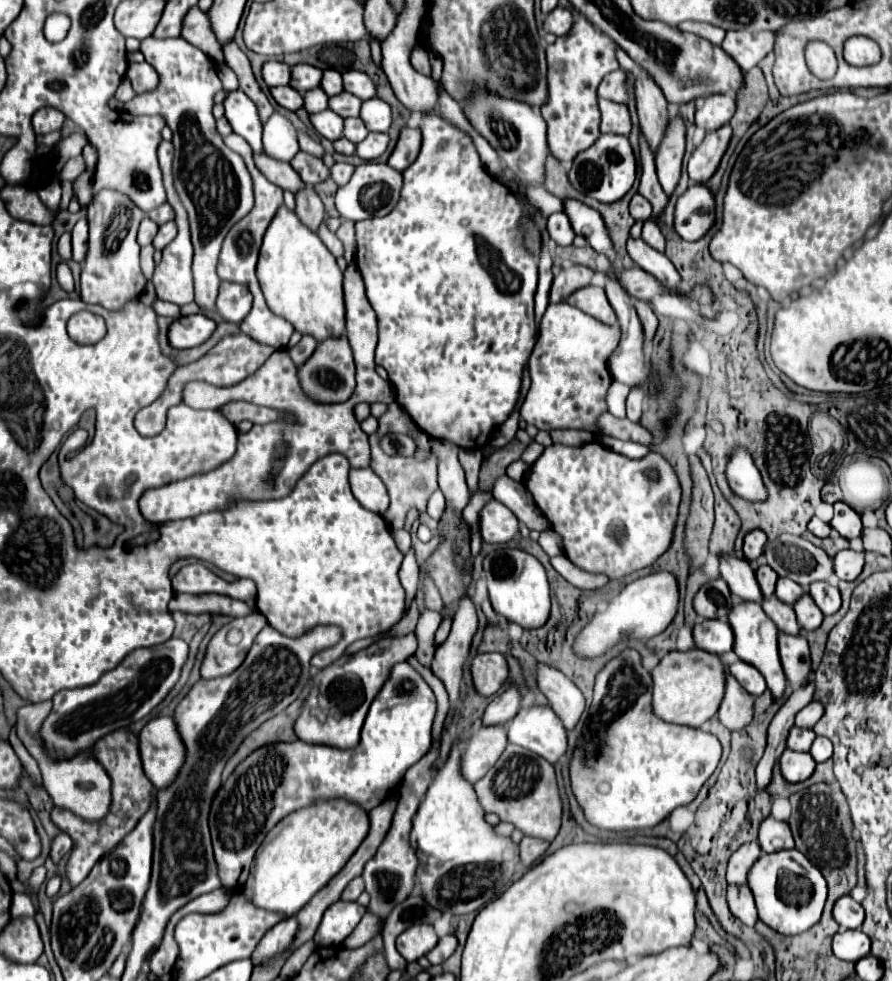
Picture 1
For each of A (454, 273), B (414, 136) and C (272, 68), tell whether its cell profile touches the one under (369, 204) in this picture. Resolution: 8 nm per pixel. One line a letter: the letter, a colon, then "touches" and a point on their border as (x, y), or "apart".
A: touches (392, 208)
B: touches (393, 168)
C: apart

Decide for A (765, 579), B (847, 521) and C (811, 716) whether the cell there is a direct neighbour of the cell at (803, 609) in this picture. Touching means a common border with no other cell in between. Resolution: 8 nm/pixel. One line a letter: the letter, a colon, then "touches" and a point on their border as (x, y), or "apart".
A: apart
B: apart
C: apart

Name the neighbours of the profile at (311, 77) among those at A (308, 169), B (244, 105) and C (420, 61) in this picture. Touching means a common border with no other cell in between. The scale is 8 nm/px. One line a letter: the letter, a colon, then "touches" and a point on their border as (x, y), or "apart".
A: apart
B: apart
C: apart

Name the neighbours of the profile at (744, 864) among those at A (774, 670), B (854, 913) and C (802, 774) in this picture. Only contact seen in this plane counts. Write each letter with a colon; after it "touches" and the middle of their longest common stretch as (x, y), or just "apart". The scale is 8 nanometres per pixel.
A: apart
B: apart
C: apart

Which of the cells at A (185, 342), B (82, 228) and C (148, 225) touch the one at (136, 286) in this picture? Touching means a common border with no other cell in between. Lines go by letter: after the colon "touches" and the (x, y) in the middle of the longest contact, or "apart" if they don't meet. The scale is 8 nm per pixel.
A: apart
B: touches (87, 240)
C: touches (137, 230)

